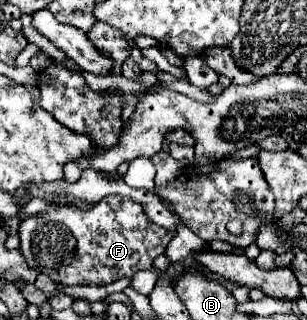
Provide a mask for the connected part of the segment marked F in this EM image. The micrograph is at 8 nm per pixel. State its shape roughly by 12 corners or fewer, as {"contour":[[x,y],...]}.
{"contour":[[119,195],[19,225],[27,265],[103,287],[155,269],[175,231]]}

